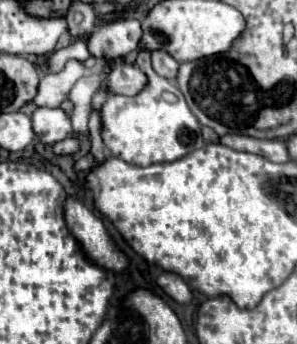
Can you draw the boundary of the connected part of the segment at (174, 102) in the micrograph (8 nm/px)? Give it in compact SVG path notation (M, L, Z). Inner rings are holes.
M139 43L137 65L149 77L149 85L135 97L109 95L101 107L101 137L105 149L131 165L153 165L163 161L177 161L203 147L201 125L189 111L181 91L151 69L151 53Z

